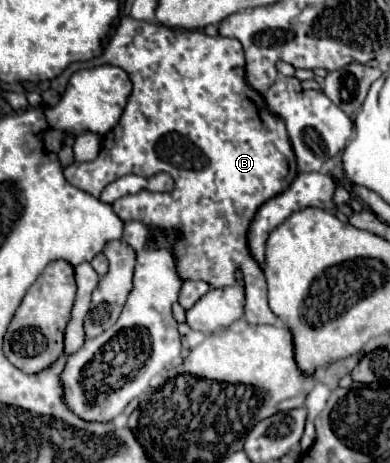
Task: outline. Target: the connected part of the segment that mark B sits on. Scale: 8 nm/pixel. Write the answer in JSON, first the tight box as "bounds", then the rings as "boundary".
{"bounds":[51,16,297,324],"boundary":[[[127,16],[121,20],[115,36],[99,58],[71,64],[63,74],[51,80],[51,88],[63,94],[65,84],[75,70],[101,64],[123,68],[131,78],[133,90],[127,98],[127,106],[117,128],[103,136],[99,156],[91,162],[65,168],[65,178],[73,186],[97,198],[111,180],[117,180],[125,174],[151,176],[153,170],[171,174],[175,180],[175,188],[171,192],[141,190],[139,194],[123,196],[121,200],[113,202],[117,216],[125,222],[139,220],[149,226],[149,230],[179,232],[181,238],[175,240],[171,250],[175,256],[175,270],[183,280],[203,280],[211,288],[221,288],[233,286],[235,274],[243,272],[245,298],[251,300],[251,308],[245,308],[243,318],[249,324],[275,324],[277,316],[267,304],[267,284],[263,284],[263,270],[249,254],[247,232],[257,208],[269,198],[287,190],[295,180],[297,160],[283,120],[273,116],[261,94],[257,94],[245,82],[245,56],[239,40],[207,36],[201,30],[171,30],[161,24],[139,22]]]}

